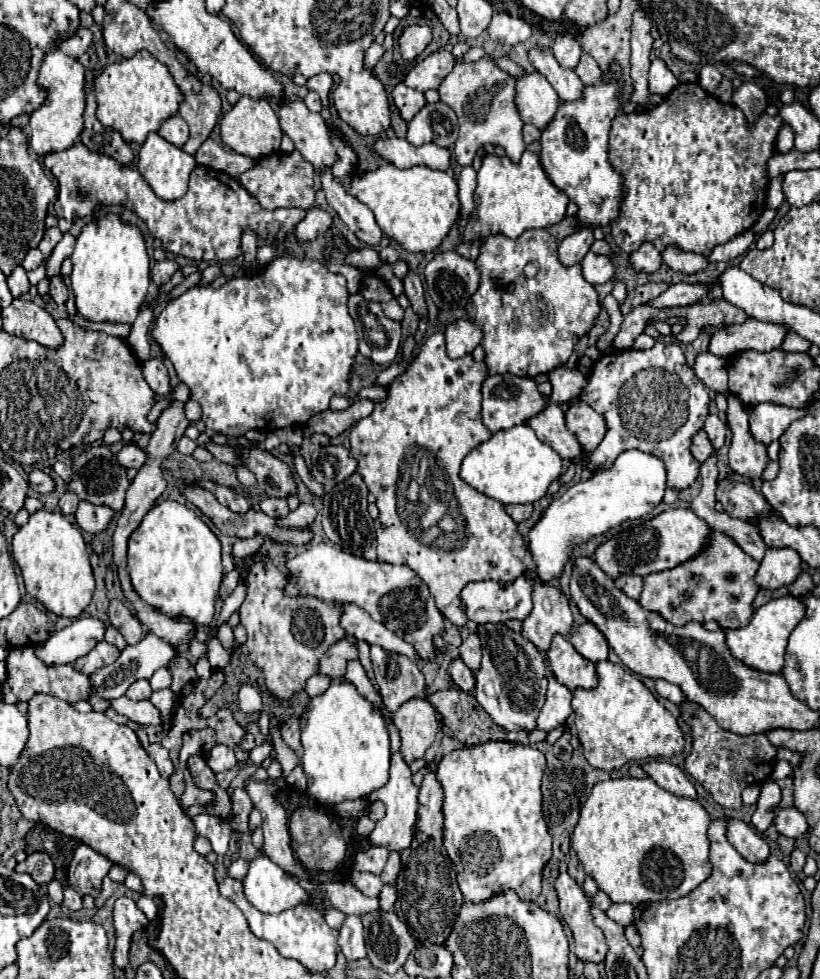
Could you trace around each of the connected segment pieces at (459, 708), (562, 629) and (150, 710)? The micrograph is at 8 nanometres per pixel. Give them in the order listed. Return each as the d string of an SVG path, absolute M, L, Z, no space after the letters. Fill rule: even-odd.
M437 690L429 696L423 696L425 700L429 700L435 710L441 714L441 724L443 724L443 734L445 736L451 736L459 742L463 742L465 746L475 746L475 744L483 744L483 734L487 734L487 740L509 740L509 742L517 742L517 744L537 744L537 742L543 742L547 738L547 732L543 730L533 730L533 732L525 732L525 730L519 730L519 732L507 732L505 728L497 726L489 714L485 714L485 710L481 710L479 702L475 700L473 694L467 694L467 692L461 692L461 690Z
M525 570L529 582L533 582L533 610L523 620L523 636L531 640L539 652L547 652L555 634L569 636L573 614L569 608L569 598L557 586L545 586L533 574Z
M121 696L121 698L113 700L111 706L119 714L127 716L129 720L133 720L135 724L141 724L141 726L157 726L157 724L161 724L161 712L149 700L133 702L127 696Z

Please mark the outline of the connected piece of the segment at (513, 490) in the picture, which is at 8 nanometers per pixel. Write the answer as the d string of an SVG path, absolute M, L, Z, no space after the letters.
M527 424L495 432L487 442L471 450L459 470L459 478L477 492L503 504L527 504L545 496L549 484L561 476L561 456L543 444Z

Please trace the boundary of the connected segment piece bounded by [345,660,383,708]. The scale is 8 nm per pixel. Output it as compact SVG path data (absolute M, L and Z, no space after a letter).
M351 660L349 664L347 664L347 674L345 674L345 680L347 682L351 682L373 706L377 706L377 708L383 708L383 702L381 702L381 696L379 696L379 692L373 688L373 684L371 684L371 680L367 678L367 674L365 674L365 670L363 670L363 666L361 666L361 662L359 660Z

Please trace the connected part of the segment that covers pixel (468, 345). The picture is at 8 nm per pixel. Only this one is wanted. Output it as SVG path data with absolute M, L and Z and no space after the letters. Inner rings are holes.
M457 320L445 328L445 340L447 340L447 354L449 358L461 358L465 354L471 354L475 346L479 346L483 338L483 332L479 326L475 326L471 320Z

